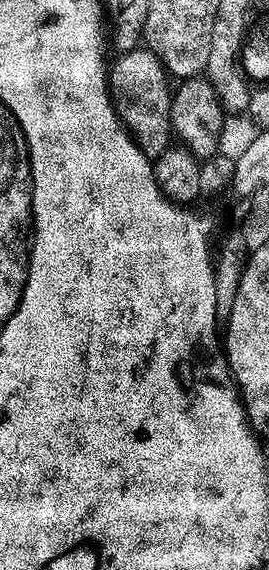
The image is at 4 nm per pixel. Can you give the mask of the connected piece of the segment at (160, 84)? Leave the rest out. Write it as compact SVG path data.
M143 45L133 51L122 52L118 58L119 60L109 67L111 101L115 104L119 119L141 149L141 153L145 153L148 159L154 161L173 143L170 123L173 91L171 87L167 88L169 82L167 69L163 62Z

